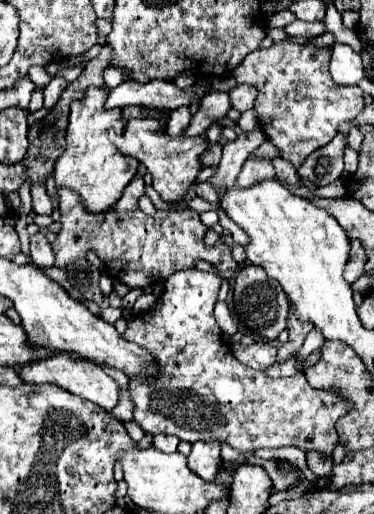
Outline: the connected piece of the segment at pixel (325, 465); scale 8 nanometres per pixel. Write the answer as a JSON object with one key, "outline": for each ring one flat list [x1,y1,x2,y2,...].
{"outline":[[311,451,306,453,306,458,308,459,306,460,308,468,315,476,317,476,317,479,327,477,332,474,334,463,331,456,328,456,327,459,325,455,322,455,316,451]]}

